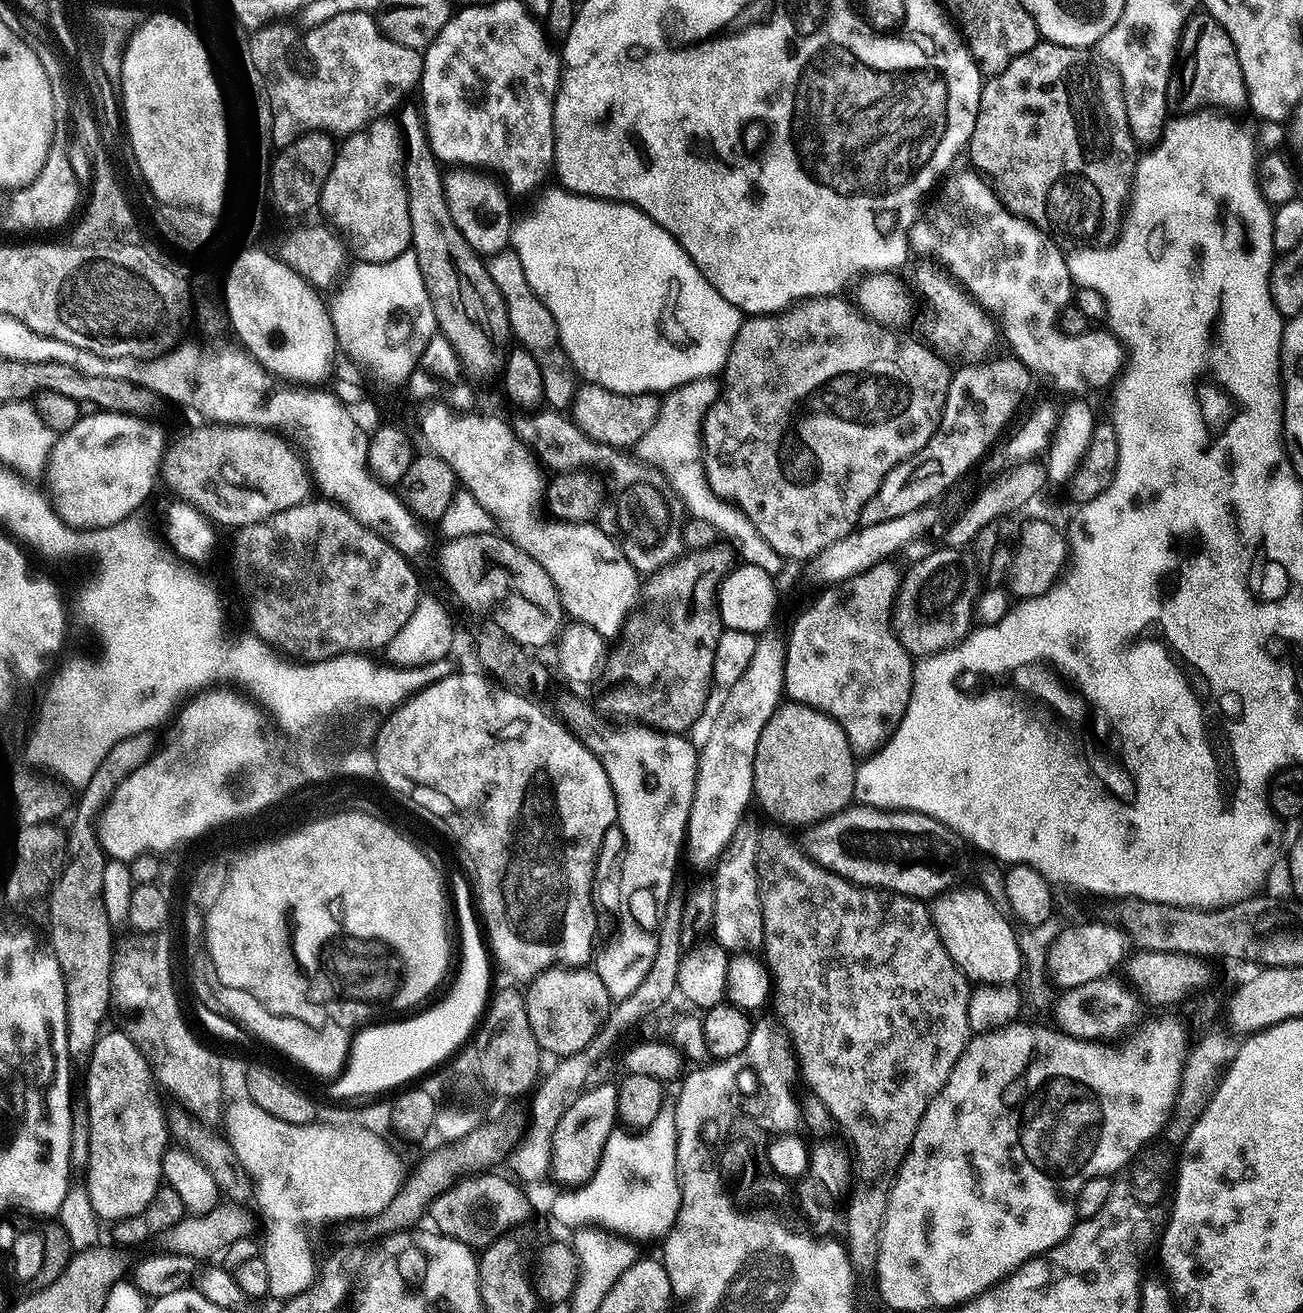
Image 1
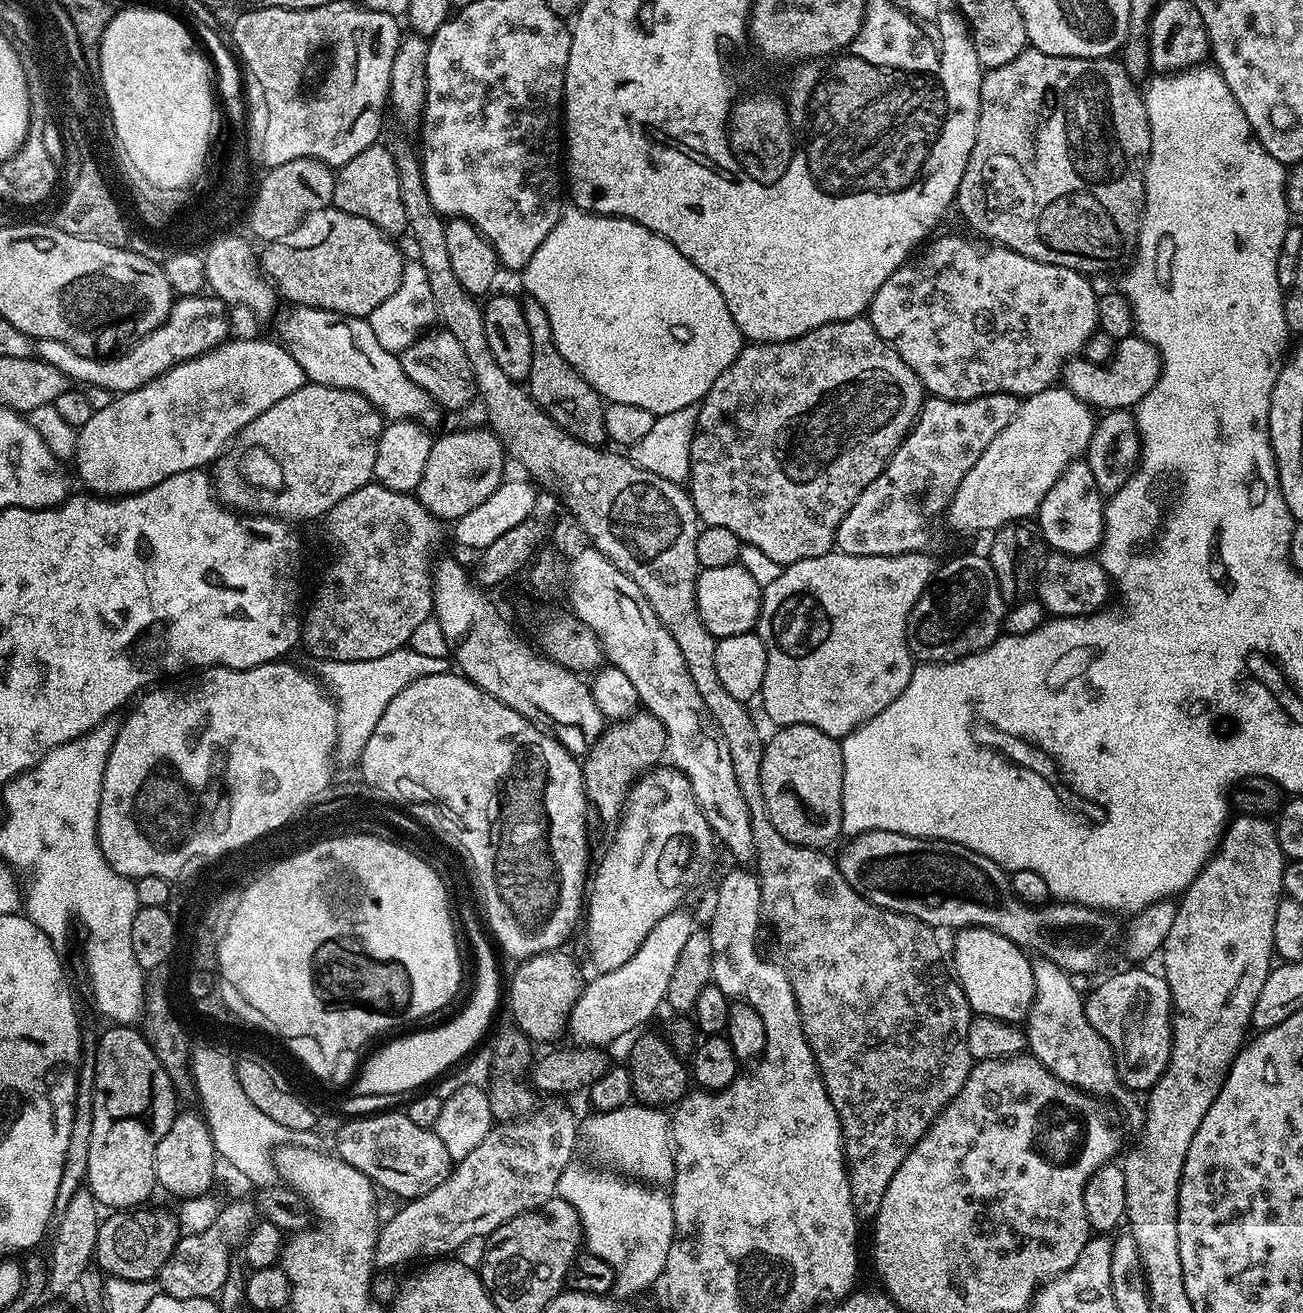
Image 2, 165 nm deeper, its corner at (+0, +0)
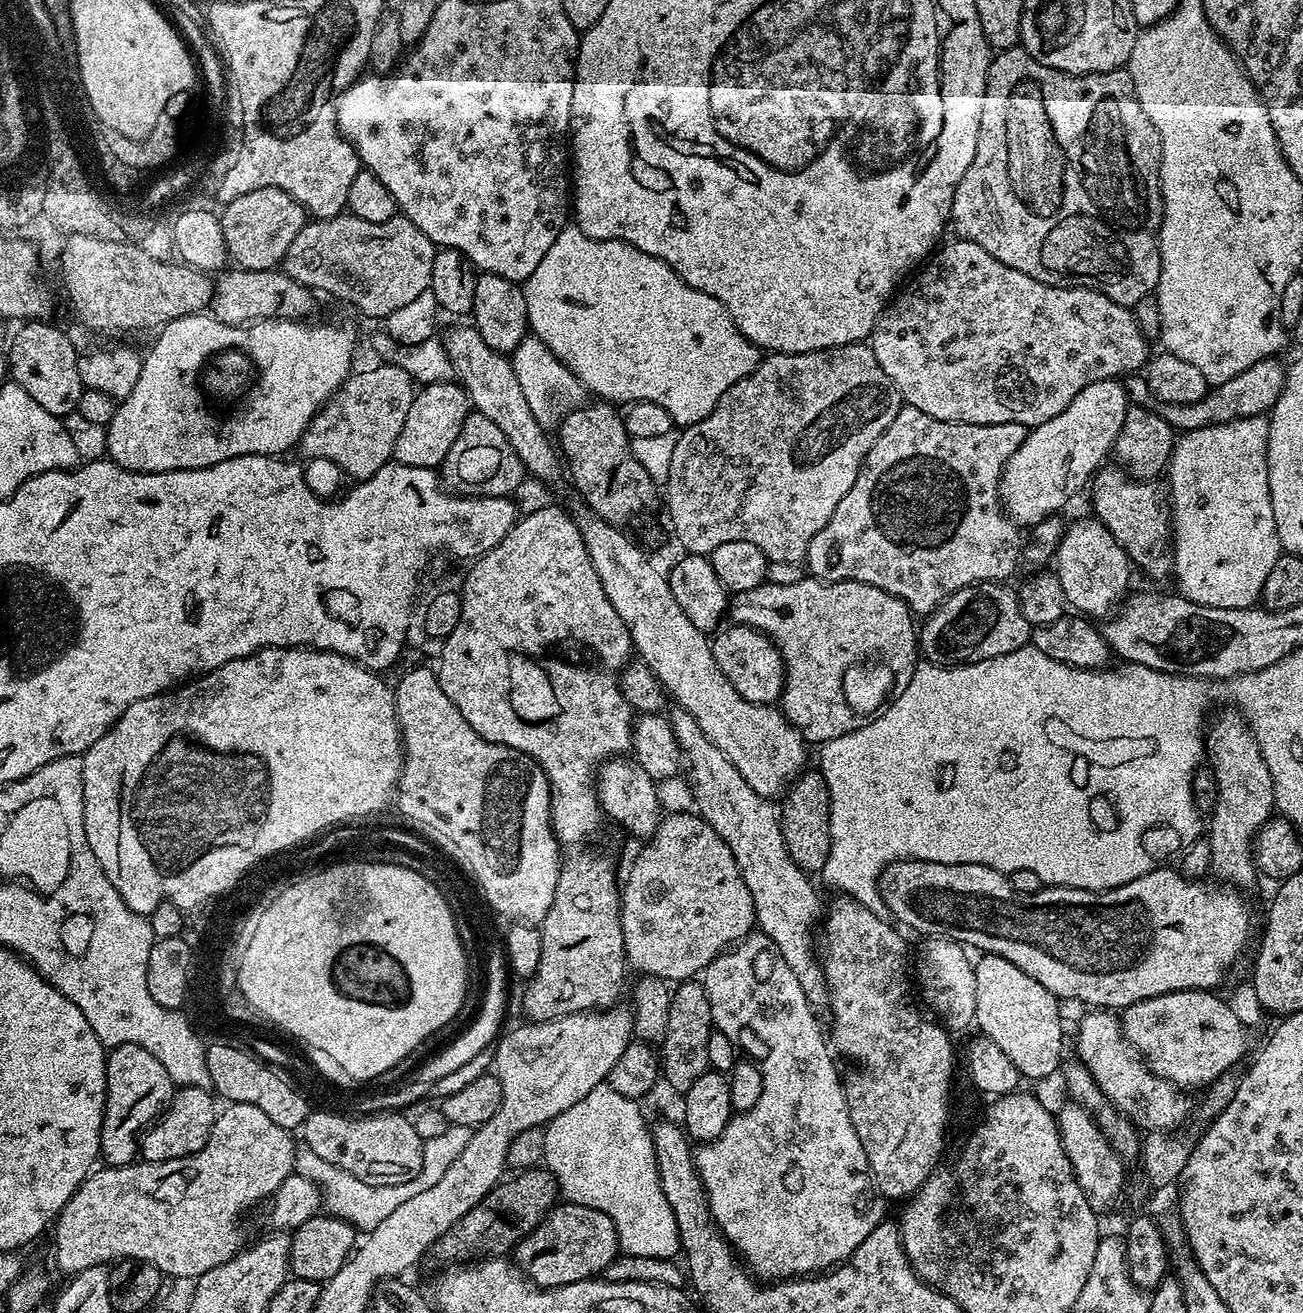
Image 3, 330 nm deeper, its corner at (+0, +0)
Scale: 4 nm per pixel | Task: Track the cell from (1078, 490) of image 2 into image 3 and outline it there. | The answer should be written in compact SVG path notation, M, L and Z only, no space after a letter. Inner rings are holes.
M1089 518L1065 527L1064 537L1056 548L1054 571L1058 582L1062 582L1062 594L1066 594L1069 609L1088 618L1104 618L1123 601L1134 568L1114 534L1106 530L1101 520Z

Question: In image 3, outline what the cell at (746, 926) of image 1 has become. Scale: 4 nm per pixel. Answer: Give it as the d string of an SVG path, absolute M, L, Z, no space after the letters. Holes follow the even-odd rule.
M759 930L749 932L735 946L721 952L715 960L711 960L702 973L702 983L706 990L706 998L710 998L710 1014L715 1031L726 1034L726 1038L730 1038L730 1042L736 1045L741 1053L747 1054L753 1061L758 1062L764 1079L762 1098L758 1098L755 1106L746 1113L733 1115L728 1121L726 1130L722 1130L722 1134L716 1140L711 1141L707 1146L695 1149L696 1169L708 1199L712 1221L719 1226L721 1236L742 1257L749 1273L761 1281L779 1282L823 1274L835 1268L837 1264L844 1263L849 1256L856 1253L858 1246L866 1238L866 1234L874 1230L874 1226L878 1223L878 1216L872 1213L872 1208L866 1201L860 1200L868 1184L870 1188L870 1169L866 1150L854 1130L854 1122L850 1122L850 1110L844 1093L842 1076L836 1073L836 1064L832 1061L833 1053L830 1051L825 1029L823 1032L819 1022L816 1021L817 1009L806 998L802 985L790 970L790 966L786 966L778 946L765 932Z

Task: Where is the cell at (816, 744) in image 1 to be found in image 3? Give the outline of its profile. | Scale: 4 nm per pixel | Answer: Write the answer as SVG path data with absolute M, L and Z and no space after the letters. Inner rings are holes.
M805 771L783 793L780 809L780 825L790 858L803 872L823 873L826 858L830 854L830 794L819 771Z

